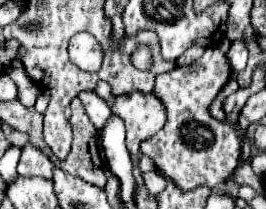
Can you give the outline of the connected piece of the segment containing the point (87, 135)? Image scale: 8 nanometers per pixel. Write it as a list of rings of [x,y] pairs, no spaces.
[[[75,97],[70,104],[72,115],[71,123],[82,123],[82,126],[74,126],[74,148],[66,162],[58,162],[52,158],[54,166],[60,166],[72,176],[82,178],[88,184],[94,184],[98,188],[104,188],[104,162],[100,158],[100,150],[96,144],[96,132],[92,130],[92,122],[88,118],[79,98]]]

